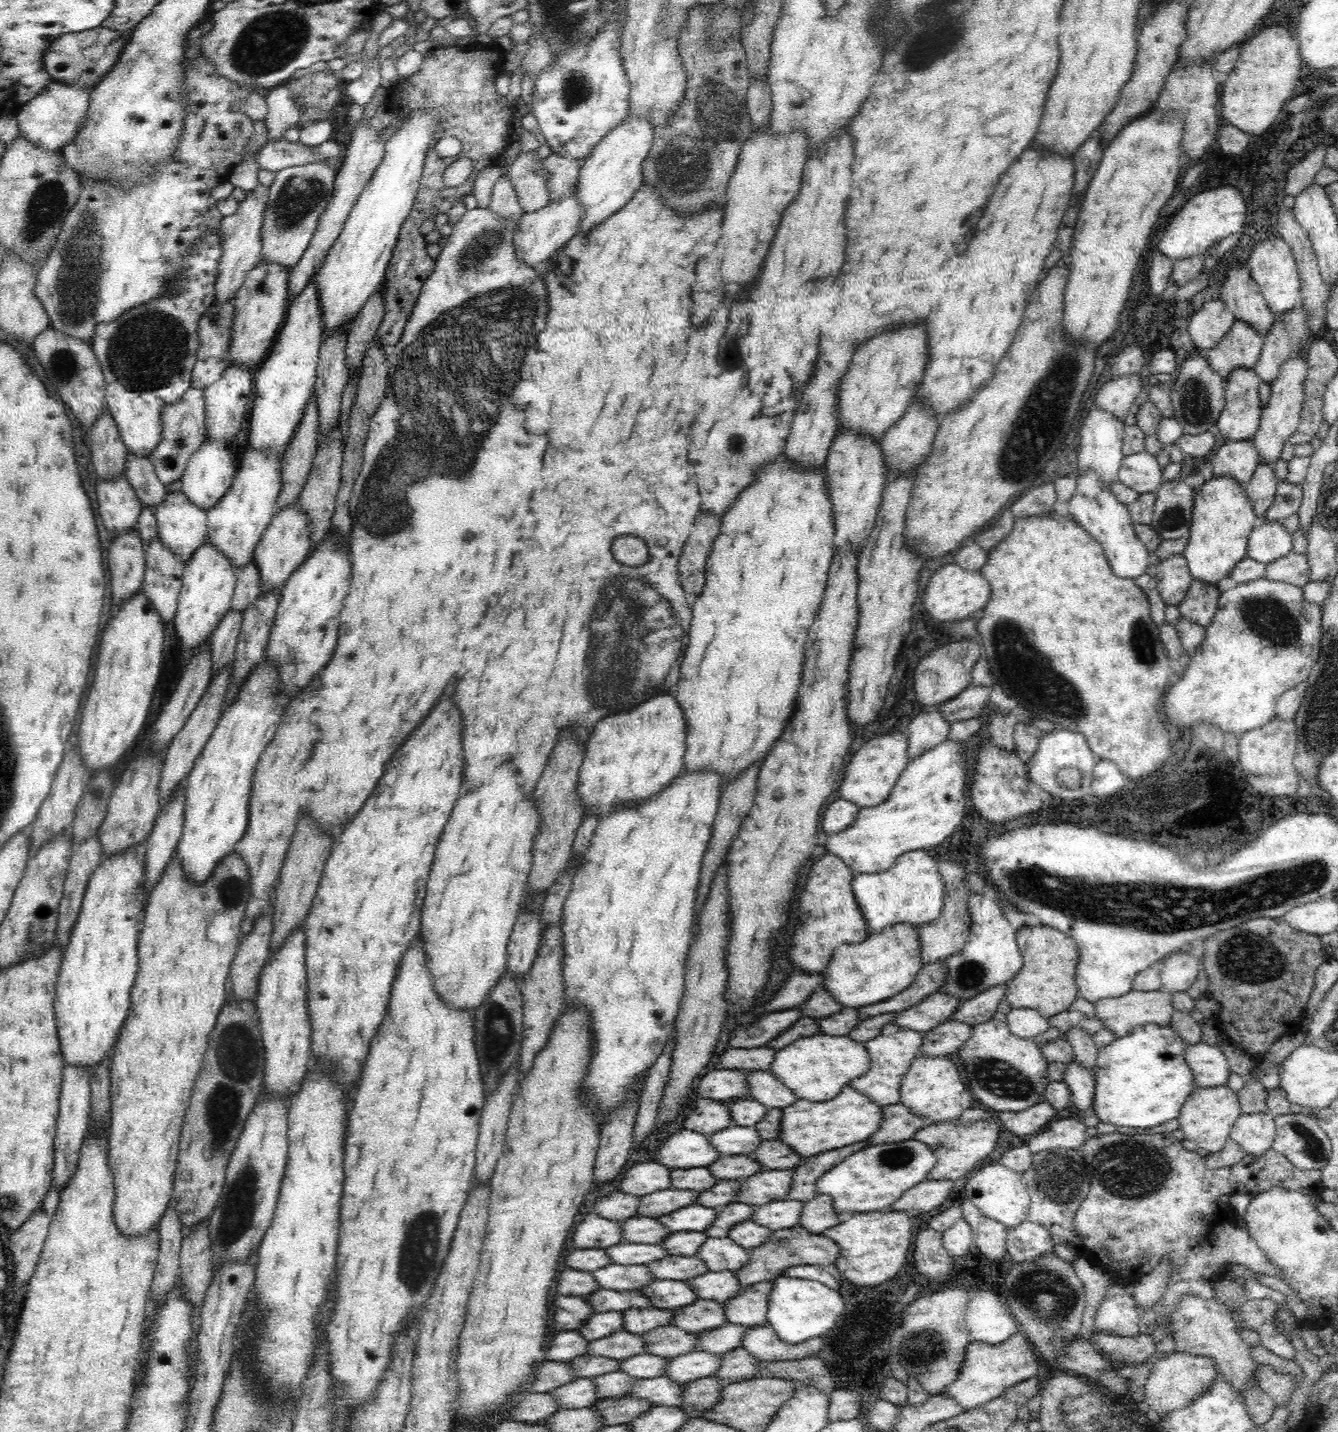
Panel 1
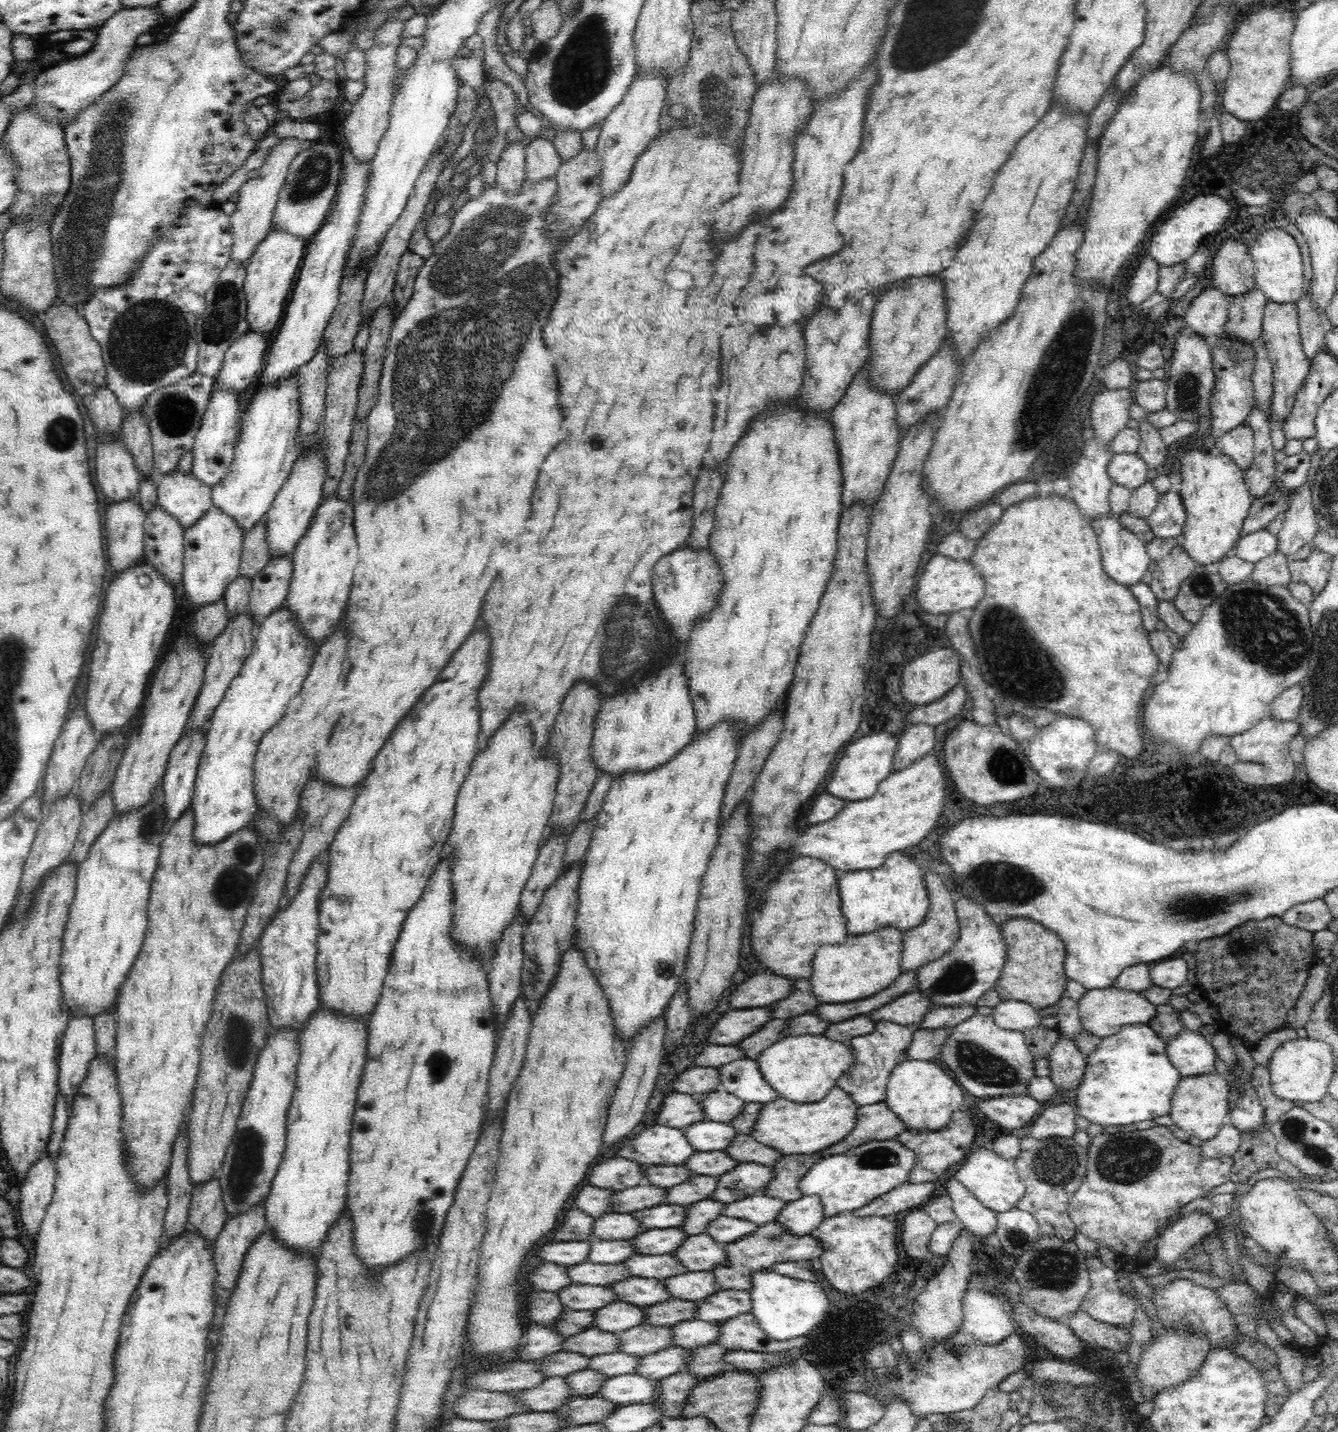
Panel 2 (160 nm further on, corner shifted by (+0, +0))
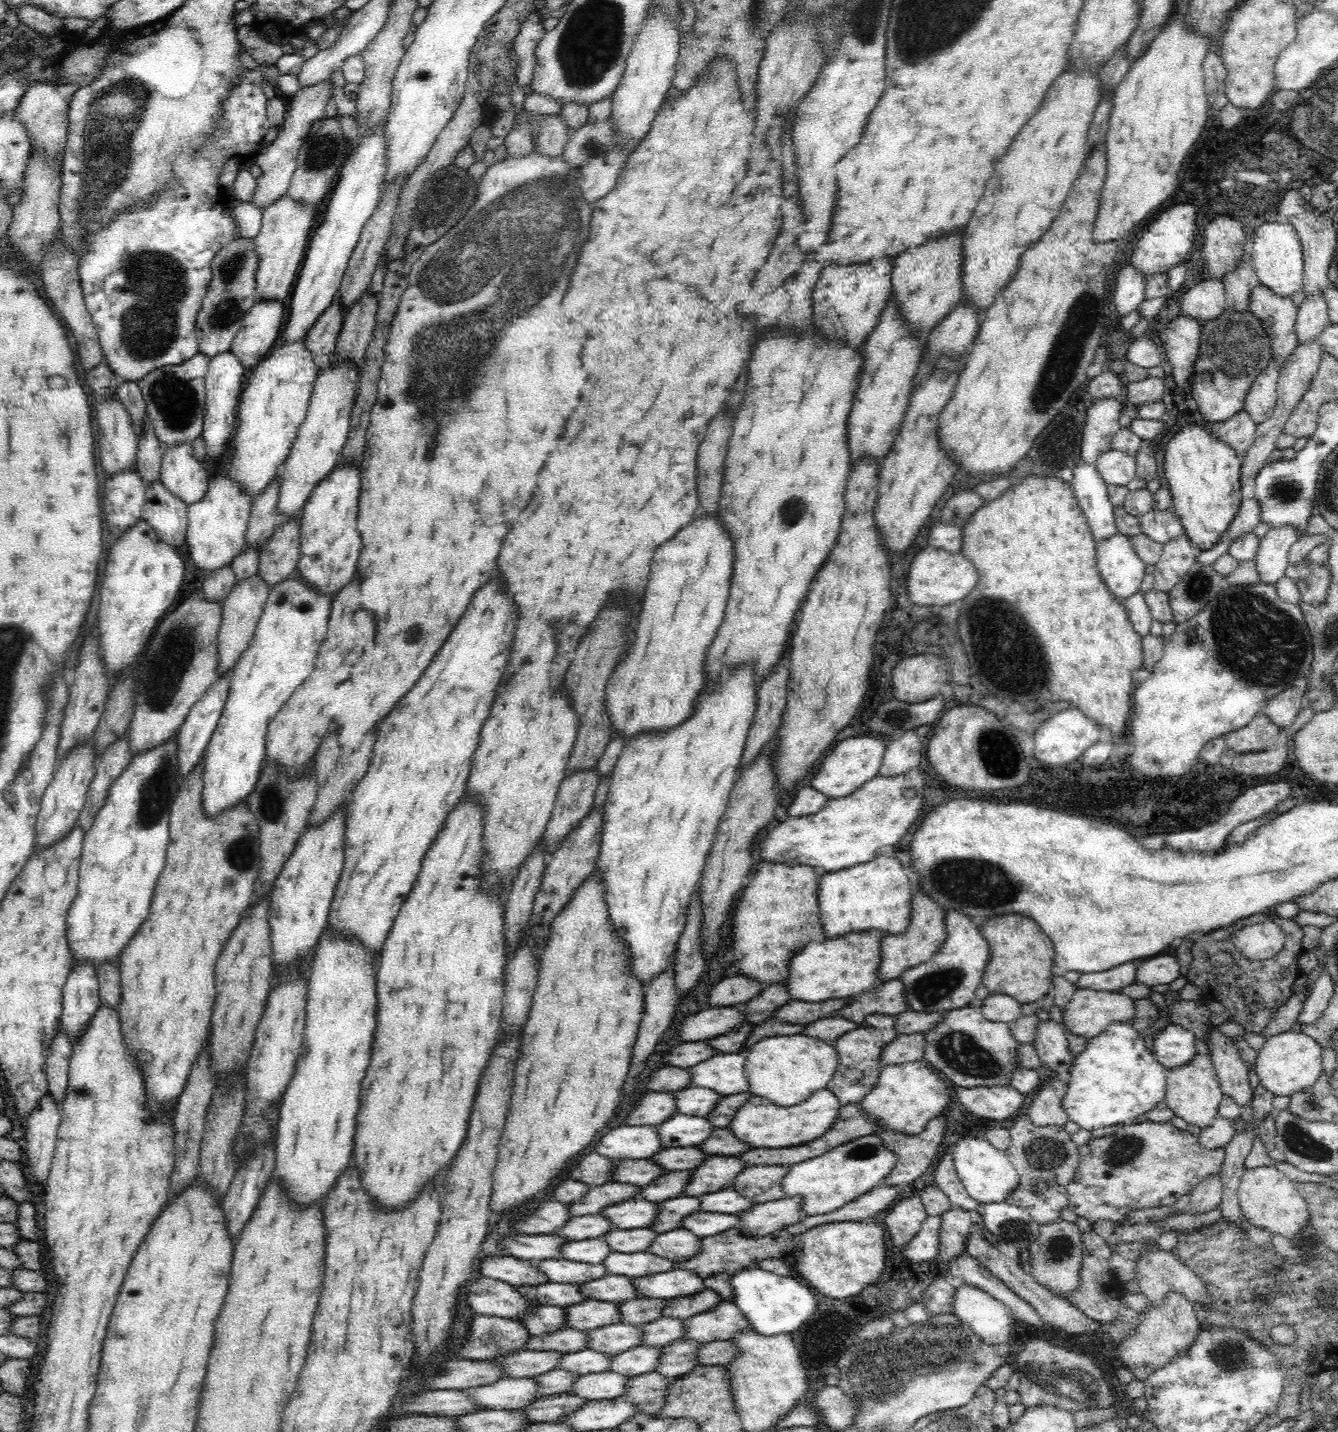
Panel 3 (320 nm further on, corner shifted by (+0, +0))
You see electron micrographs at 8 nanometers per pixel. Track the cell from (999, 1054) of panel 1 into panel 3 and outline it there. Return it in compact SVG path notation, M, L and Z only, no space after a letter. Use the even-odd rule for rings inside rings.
M971 1004L949 1010L943 1019L924 1033L923 1061L941 1070L955 1085L975 1086L1010 1085L1022 1094L1038 1090L1040 1079L1035 1070L1024 1068L1017 1059L1018 1041L1010 1034L1005 1022L984 1018L981 1007Z

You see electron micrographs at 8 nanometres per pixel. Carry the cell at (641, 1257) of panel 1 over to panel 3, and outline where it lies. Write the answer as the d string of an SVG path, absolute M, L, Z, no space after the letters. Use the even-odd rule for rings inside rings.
M604 1236L588 1240L566 1241L560 1247L562 1259L585 1262L586 1264L603 1264L607 1254L611 1252Z

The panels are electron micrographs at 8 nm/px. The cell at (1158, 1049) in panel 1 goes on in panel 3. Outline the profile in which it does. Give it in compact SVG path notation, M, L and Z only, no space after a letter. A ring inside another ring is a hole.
M1112 1023L1100 1034L1087 1039L1084 1050L1073 1058L1069 1068L1070 1080L1066 1083L1067 1089L1061 1100L1068 1120L1090 1131L1112 1124L1131 1125L1135 1118L1144 1117L1158 1102L1165 1100L1167 1069L1156 1060L1153 1052L1148 1051L1144 1035L1145 1032L1136 1030L1128 1023Z

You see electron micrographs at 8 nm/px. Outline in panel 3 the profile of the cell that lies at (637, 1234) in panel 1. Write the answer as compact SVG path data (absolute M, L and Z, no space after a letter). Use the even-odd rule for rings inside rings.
M600 1213L587 1215L572 1215L564 1226L557 1228L553 1234L561 1236L568 1241L588 1240L603 1236L615 1226Z

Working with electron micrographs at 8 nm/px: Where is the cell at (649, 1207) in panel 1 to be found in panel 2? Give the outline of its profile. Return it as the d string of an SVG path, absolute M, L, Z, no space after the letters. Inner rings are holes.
M650 1184L617 1190L614 1191L612 1205L618 1213L631 1213L635 1210L652 1208L666 1203L665 1190L666 1188L658 1188Z

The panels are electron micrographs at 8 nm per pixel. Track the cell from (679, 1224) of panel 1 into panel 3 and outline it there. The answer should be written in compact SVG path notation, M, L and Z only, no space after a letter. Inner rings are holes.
M636 1197L606 1206L599 1213L605 1216L613 1226L622 1230L649 1228L657 1215L657 1203Z

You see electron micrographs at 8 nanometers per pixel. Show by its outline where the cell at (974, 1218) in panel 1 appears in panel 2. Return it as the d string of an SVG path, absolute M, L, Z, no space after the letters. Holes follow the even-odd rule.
M956 1176L946 1180L946 1192L953 1202L956 1218L974 1237L984 1237L995 1232L996 1212L982 1205Z

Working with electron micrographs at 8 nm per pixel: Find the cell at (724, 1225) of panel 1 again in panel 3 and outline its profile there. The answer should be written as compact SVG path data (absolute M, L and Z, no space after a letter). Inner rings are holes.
M675 1196L657 1203L657 1215L651 1222L651 1228L657 1234L662 1234L682 1226L682 1220L693 1212L700 1210L698 1197Z

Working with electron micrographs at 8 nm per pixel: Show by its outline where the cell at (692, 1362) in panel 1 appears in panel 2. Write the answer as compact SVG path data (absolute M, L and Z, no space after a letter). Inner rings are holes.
M670 1346L664 1350L658 1350L656 1354L640 1357L640 1364L636 1374L644 1378L660 1380L673 1374L685 1372L690 1364L692 1352L680 1346Z

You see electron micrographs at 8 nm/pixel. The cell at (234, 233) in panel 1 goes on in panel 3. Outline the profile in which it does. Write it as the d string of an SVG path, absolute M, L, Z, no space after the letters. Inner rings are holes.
M332 77L317 82L309 87L302 87L289 99L287 99L287 113L284 122L280 125L277 137L270 145L262 147L253 155L255 164L260 166L262 174L256 178L256 190L250 202L262 209L272 204L280 195L287 192L291 183L292 175L296 170L296 160L300 148L303 146L304 139L310 134L312 122L324 117L324 108L332 98L335 83Z

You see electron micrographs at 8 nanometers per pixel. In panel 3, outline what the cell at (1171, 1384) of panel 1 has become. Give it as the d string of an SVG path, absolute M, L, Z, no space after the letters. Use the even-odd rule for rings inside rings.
M1176 1291L1166 1296L1166 1302L1160 1306L1152 1306L1146 1312L1140 1312L1140 1324L1136 1326L1134 1335L1124 1338L1117 1346L1118 1356L1125 1367L1132 1370L1135 1379L1148 1380L1150 1374L1168 1366L1175 1356L1184 1354L1201 1330L1199 1319L1196 1317L1194 1306L1185 1297Z

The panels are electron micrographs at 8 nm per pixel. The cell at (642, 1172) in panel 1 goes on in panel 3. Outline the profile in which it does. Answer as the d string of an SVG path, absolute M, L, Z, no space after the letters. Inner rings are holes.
M597 1152L580 1155L567 1168L567 1176L589 1186L611 1183L611 1168L614 1159L600 1156Z

